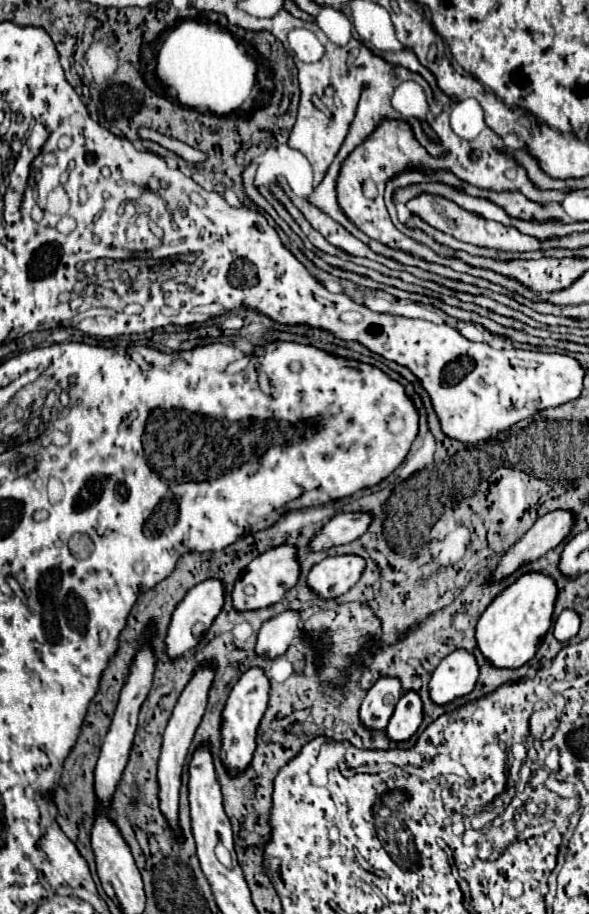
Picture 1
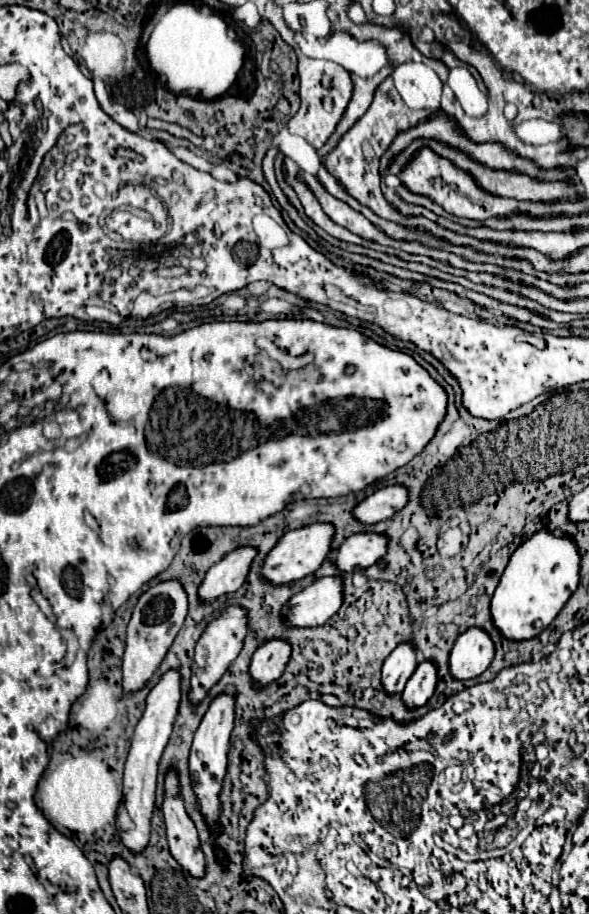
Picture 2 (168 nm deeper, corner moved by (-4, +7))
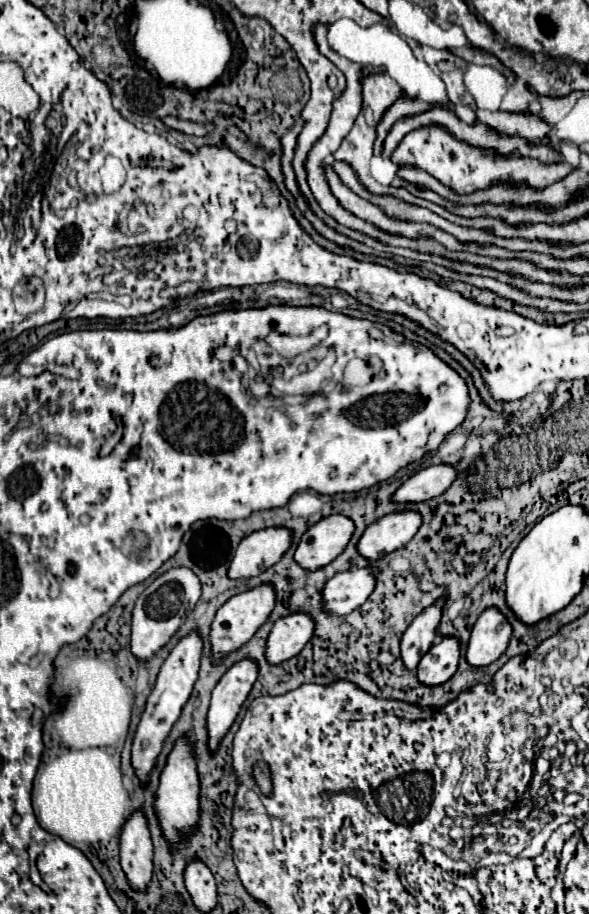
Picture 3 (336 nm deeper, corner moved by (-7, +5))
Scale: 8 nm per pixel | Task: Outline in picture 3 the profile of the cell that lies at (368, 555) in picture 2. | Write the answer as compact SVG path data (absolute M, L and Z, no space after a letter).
M418 510L392 512L378 518L366 528L360 538L360 554L368 560L378 560L404 544L408 544L418 528L422 526L422 516Z

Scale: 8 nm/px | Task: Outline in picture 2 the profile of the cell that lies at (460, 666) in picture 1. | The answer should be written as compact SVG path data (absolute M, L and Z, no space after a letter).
M469 628L453 644L449 656L449 672L455 680L477 678L489 668L493 654L493 640L483 630Z

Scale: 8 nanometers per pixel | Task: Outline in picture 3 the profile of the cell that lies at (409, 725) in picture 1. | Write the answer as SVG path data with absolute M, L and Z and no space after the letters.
M444 636L438 644L422 656L420 664L416 666L418 680L422 684L442 684L450 680L458 668L460 660L460 642L454 636Z

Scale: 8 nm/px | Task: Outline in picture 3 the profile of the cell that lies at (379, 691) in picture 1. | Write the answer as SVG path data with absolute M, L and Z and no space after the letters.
M438 598L432 606L424 608L408 626L408 630L402 636L400 648L402 648L402 660L408 664L408 668L416 668L420 658L428 652L432 642L438 636L438 624L442 618L442 606L446 598Z

